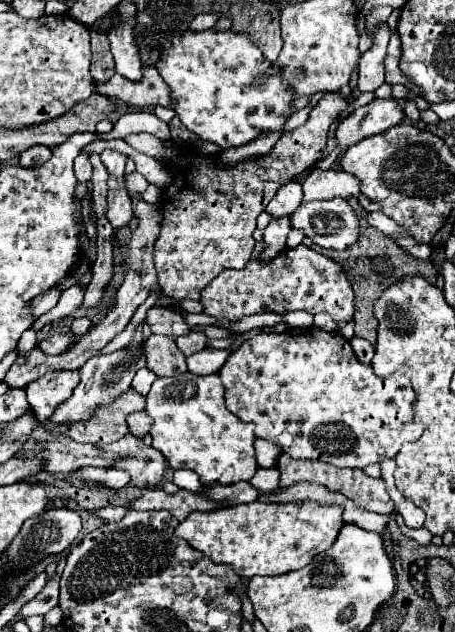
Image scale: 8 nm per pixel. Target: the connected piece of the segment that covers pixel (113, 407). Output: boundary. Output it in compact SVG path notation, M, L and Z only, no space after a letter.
M129 389L119 397L115 397L111 405L101 405L99 409L95 409L89 421L73 423L67 435L73 441L83 441L83 443L113 443L129 433L125 417L133 411L143 411L143 409L145 409L145 397L135 389Z

